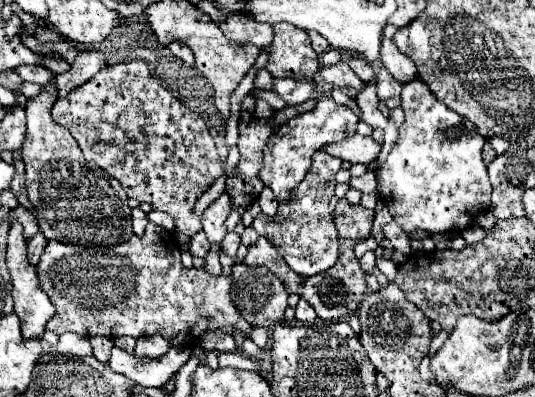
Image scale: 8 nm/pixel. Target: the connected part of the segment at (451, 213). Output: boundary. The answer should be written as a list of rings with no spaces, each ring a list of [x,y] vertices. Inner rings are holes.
[[[412,80],[404,84],[402,110],[406,114],[406,120],[400,126],[398,140],[392,146],[386,162],[378,170],[378,192],[388,206],[392,220],[400,224],[406,234],[414,234],[416,230],[424,230],[428,236],[460,232],[490,206],[492,186],[482,162],[482,148],[486,140],[478,134],[476,126],[468,122],[468,118],[460,116],[444,102],[440,102],[422,80]]]

